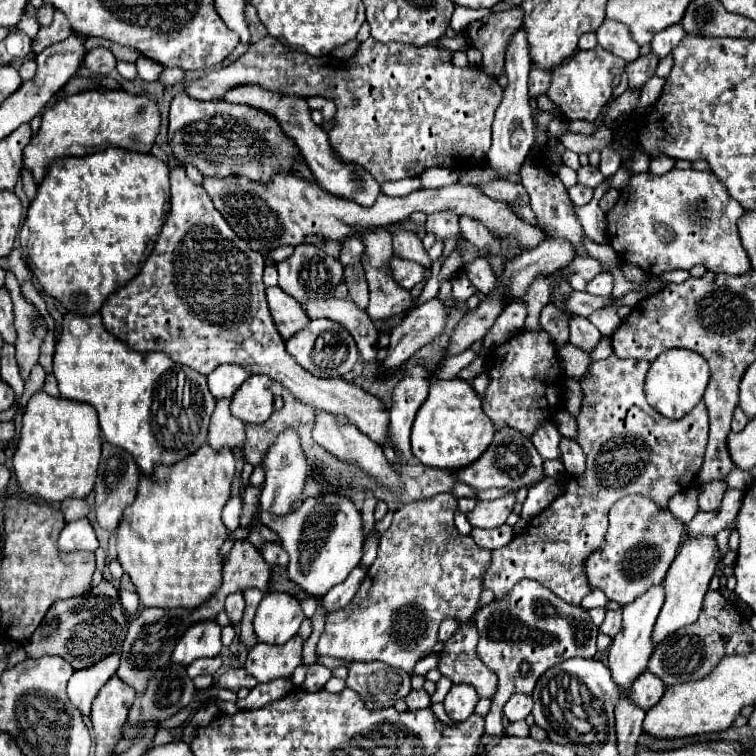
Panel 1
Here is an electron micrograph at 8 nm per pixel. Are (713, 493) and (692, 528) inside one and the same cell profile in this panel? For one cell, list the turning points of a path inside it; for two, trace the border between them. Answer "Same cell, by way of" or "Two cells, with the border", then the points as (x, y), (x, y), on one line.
Two cells, with the border (700, 508), (703, 511), (718, 510), (721, 501), (723, 500), (723, 495), (725, 494), (725, 491), (727, 491), (728, 489)

